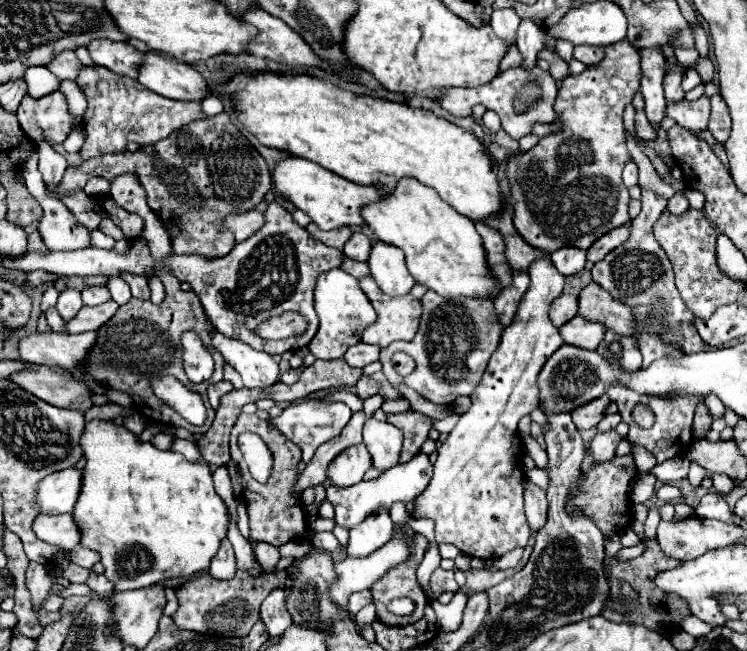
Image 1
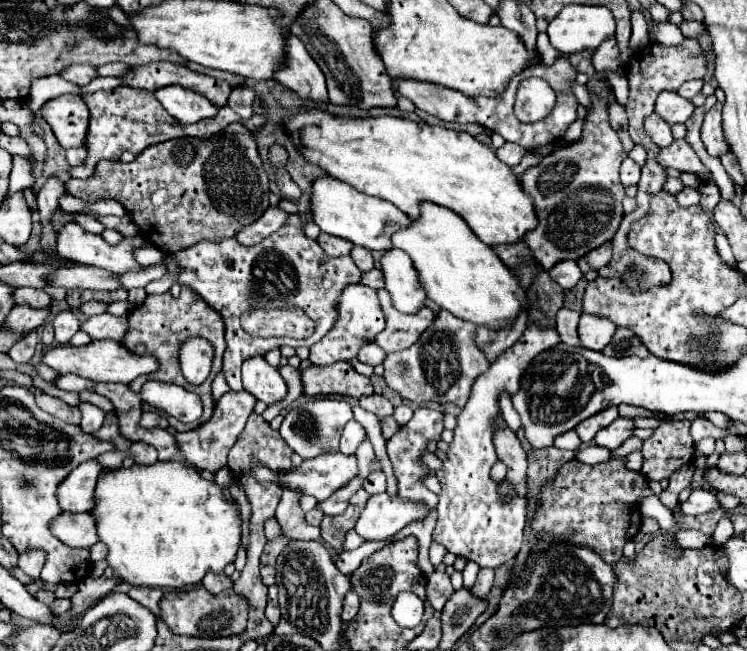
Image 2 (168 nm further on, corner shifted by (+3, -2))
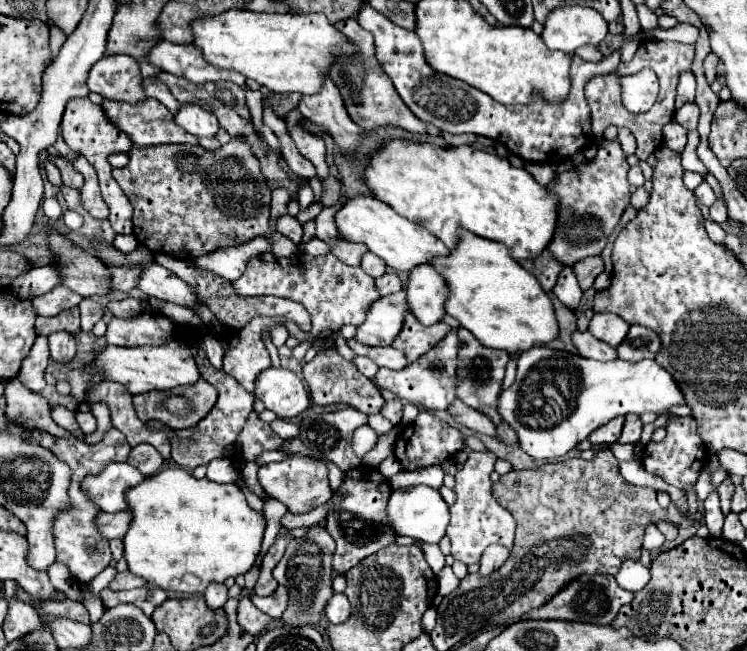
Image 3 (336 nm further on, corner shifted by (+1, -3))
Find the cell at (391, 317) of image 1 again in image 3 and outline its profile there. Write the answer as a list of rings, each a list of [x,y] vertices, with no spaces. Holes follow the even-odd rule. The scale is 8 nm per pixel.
[[[407,314],[403,330],[393,340],[391,346],[401,350],[409,362],[415,362],[429,348],[433,348],[439,340],[443,340],[443,336],[447,332],[451,332],[451,326],[447,326],[445,322],[437,322],[433,326],[423,326],[423,324],[419,324],[419,320],[415,320],[413,314]]]

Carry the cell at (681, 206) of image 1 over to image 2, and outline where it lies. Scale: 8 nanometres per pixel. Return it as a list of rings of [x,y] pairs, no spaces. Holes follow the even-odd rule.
[[[685,187],[675,197],[677,197],[677,203],[681,203],[683,207],[689,207],[689,205],[697,205],[699,203],[699,191],[697,189],[691,189],[691,187]]]

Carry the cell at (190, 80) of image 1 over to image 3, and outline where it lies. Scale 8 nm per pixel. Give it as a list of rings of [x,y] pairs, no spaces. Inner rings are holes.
[[[181,104],[181,110],[175,114],[175,122],[181,128],[185,128],[189,134],[197,136],[199,146],[203,146],[205,150],[215,152],[221,148],[219,140],[215,140],[215,134],[219,130],[219,122],[205,108],[201,108],[197,104]]]

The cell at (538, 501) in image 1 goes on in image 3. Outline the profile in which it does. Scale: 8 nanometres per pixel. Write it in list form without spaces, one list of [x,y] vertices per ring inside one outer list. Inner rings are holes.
[[[455,398],[455,404],[451,404],[451,408],[447,408],[447,414],[451,414],[455,418],[457,424],[475,430],[479,434],[487,434],[487,436],[495,436],[495,426],[491,420],[487,420],[487,416],[483,416],[481,412],[467,408],[463,402],[459,402]]]

